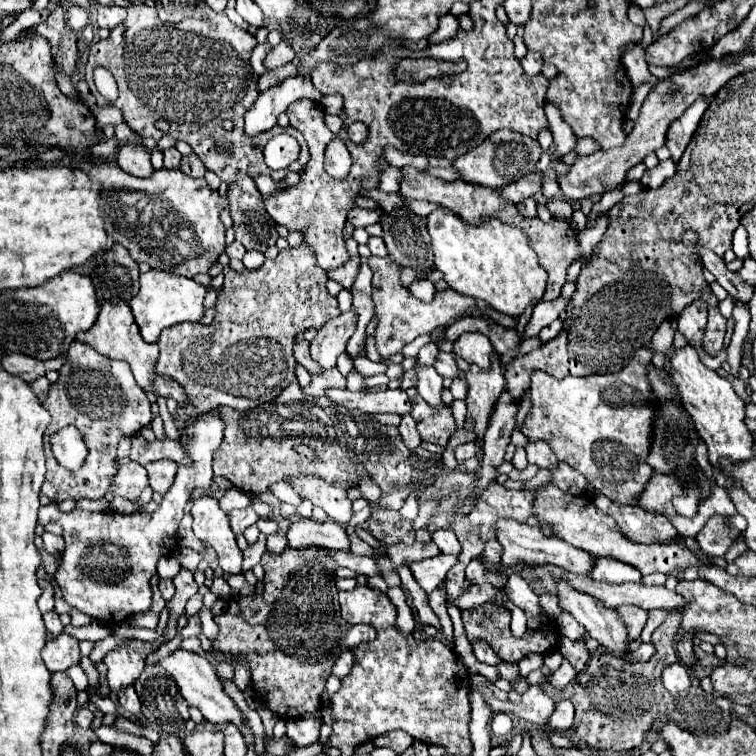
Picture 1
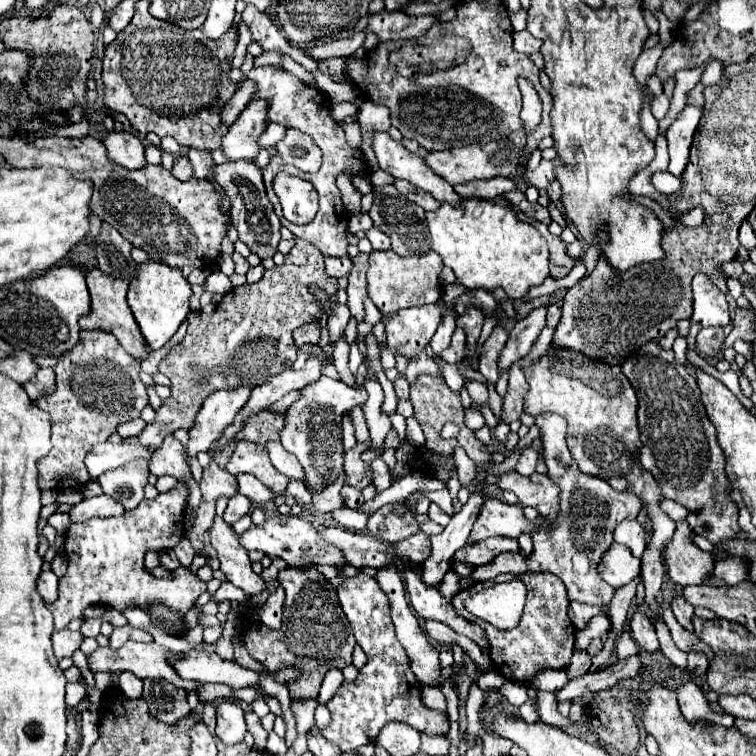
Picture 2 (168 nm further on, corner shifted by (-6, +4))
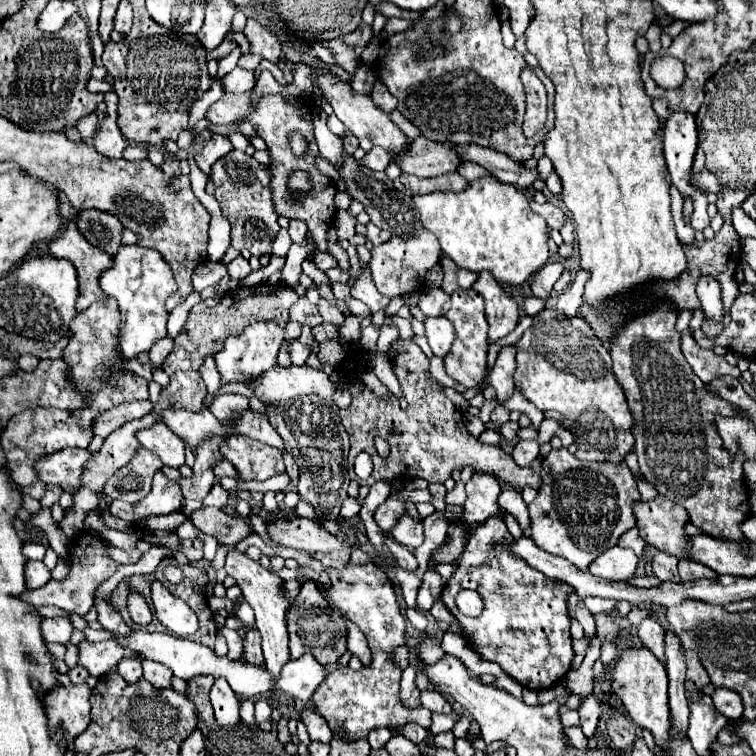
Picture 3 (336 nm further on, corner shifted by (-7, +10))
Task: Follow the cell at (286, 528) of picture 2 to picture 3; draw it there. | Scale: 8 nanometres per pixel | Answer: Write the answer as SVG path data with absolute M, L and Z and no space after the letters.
M202 506L200 510L186 516L200 532L214 536L220 544L238 544L250 536L250 526L244 518L228 514L220 508Z

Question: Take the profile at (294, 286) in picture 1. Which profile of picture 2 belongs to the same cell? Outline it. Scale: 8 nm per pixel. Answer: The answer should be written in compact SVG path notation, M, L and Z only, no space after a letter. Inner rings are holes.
M295 238L295 246L285 256L283 266L265 270L263 278L257 284L243 284L243 286L237 286L231 292L227 292L222 301L216 305L216 310L211 316L207 316L199 310L192 311L187 318L188 328L185 338L175 348L171 348L167 358L161 360L161 364L159 364L159 372L171 380L169 400L157 412L153 424L147 424L145 430L137 438L125 440L125 442L135 442L135 444L157 448L163 444L163 438L167 434L173 434L175 430L179 430L183 426L187 430L187 426L193 424L195 414L199 412L199 408L203 404L203 398L207 394L211 394L211 390L219 390L219 388L235 390L235 386L251 386L253 388L253 386L265 382L267 378L275 376L277 372L289 370L297 358L297 346L293 342L293 330L297 330L299 326L311 324L319 316L323 316L321 306L327 304L327 314L331 314L331 310L335 310L335 306L337 306L338 280L325 274L325 262L323 260L325 260L323 254L315 246L311 246L311 242ZM311 286L317 286L319 290L323 290L327 294L327 298L325 300L317 298L311 292Z

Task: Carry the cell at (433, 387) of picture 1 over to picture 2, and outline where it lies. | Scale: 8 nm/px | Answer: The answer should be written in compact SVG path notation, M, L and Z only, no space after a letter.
M427 304L401 310L391 318L383 316L381 320L385 322L389 350L413 360L417 354L425 352L425 346L443 320L443 310L437 304Z

